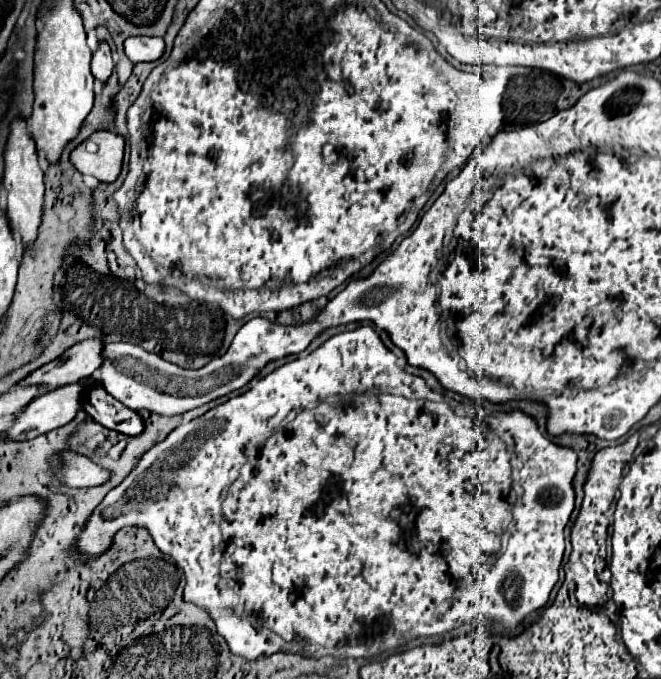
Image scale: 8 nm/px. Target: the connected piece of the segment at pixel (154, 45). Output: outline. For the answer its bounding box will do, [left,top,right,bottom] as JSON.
[125,36,163,64]

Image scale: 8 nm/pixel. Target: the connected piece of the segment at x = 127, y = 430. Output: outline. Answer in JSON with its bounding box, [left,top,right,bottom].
[81,378,143,436]

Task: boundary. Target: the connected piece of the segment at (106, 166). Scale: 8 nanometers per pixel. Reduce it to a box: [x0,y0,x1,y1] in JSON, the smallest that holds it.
[69,130,123,182]

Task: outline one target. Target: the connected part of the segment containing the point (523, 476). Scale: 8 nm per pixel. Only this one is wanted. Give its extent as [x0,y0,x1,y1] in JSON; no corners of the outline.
[87,326,577,662]

